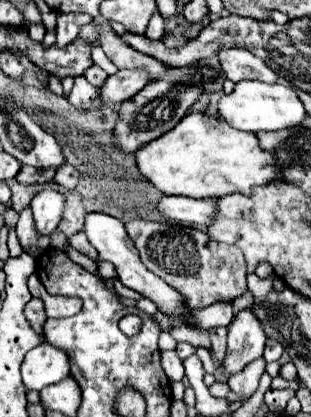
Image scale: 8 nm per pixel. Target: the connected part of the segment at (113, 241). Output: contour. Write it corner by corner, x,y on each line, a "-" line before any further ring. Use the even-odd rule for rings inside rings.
91,212
85,216
85,230
83,230
89,238
89,242
97,248
99,252
99,260
107,260
115,266
119,280
123,282
123,286
139,292
141,296
149,298
163,316
167,318
179,318
185,320
185,324
195,324
195,318
191,314
191,310
187,310
187,306
183,304
183,296
179,296
179,292
175,292
175,288
171,288
169,284
165,284
165,280
159,280
159,276
155,276
153,272
149,272
143,262
139,260
137,248
131,244
131,238
125,232
125,226
107,214
99,214
99,212

